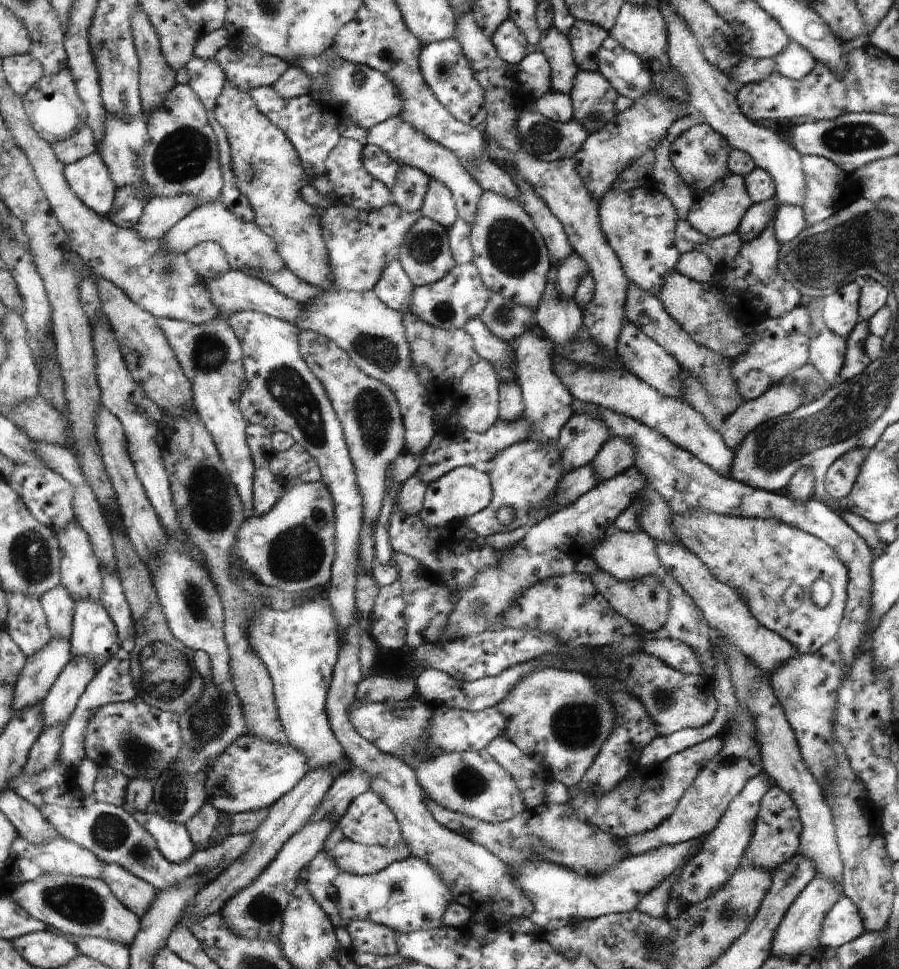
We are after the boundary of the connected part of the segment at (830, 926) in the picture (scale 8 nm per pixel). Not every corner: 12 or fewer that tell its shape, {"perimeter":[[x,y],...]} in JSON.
{"perimeter":[[846,895],[826,913],[822,946],[837,949],[866,932]]}

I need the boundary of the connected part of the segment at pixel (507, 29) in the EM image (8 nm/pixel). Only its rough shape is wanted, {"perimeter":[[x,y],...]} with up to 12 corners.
{"perimeter":[[509,18],[492,33],[501,59],[516,66],[527,37]]}

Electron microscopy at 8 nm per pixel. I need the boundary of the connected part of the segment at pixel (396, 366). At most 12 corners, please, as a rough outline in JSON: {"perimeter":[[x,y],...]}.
{"perimeter":[[323,290],[297,328],[392,389],[404,452],[435,438],[404,314],[373,290]]}

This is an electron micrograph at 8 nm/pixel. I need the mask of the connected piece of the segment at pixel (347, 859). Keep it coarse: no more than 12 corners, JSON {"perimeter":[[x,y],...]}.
{"perimeter":[[338,824],[324,841],[342,870],[384,871],[411,854],[404,842],[387,849],[350,840]]}

